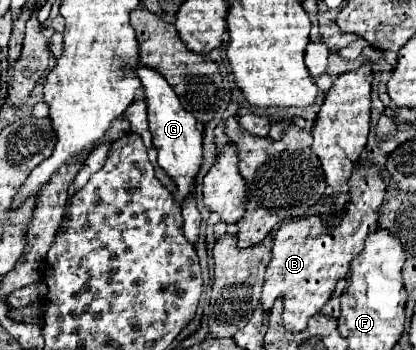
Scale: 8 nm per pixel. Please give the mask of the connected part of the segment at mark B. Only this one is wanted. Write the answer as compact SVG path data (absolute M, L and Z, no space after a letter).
M358 164L348 184L350 184L350 200L346 204L346 214L338 226L326 228L318 216L308 216L304 220L288 222L274 232L272 258L266 268L260 306L264 312L268 312L274 300L282 296L284 302L282 320L288 332L304 330L308 320L316 312L320 312L320 308L334 292L336 282L348 274L354 256L362 252L366 236L376 228L378 208L384 200L386 190L380 172L370 164Z

